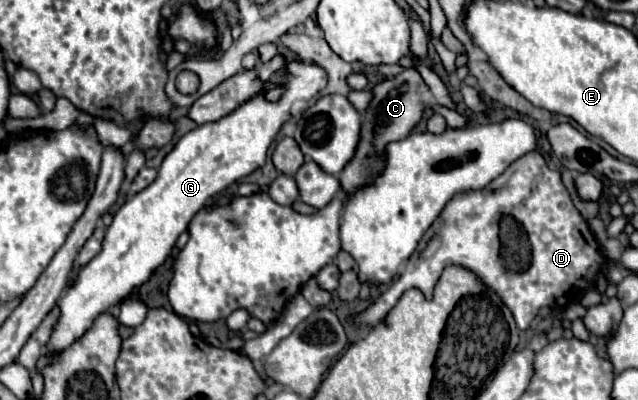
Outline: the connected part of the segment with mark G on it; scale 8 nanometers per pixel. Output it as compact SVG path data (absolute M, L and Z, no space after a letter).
M302 60L286 62L284 76L280 80L284 92L276 102L266 100L264 94L256 94L228 116L196 126L184 134L162 160L156 180L136 196L128 198L116 212L106 230L100 254L80 268L74 282L66 286L64 296L58 300L60 316L52 326L52 334L46 344L48 354L62 354L70 344L86 334L100 314L128 298L134 288L142 286L150 274L164 264L178 236L188 228L194 214L204 208L208 200L222 194L236 180L264 166L272 140L290 120L290 104L298 98L316 96L326 82L326 72L318 64L306 64Z

